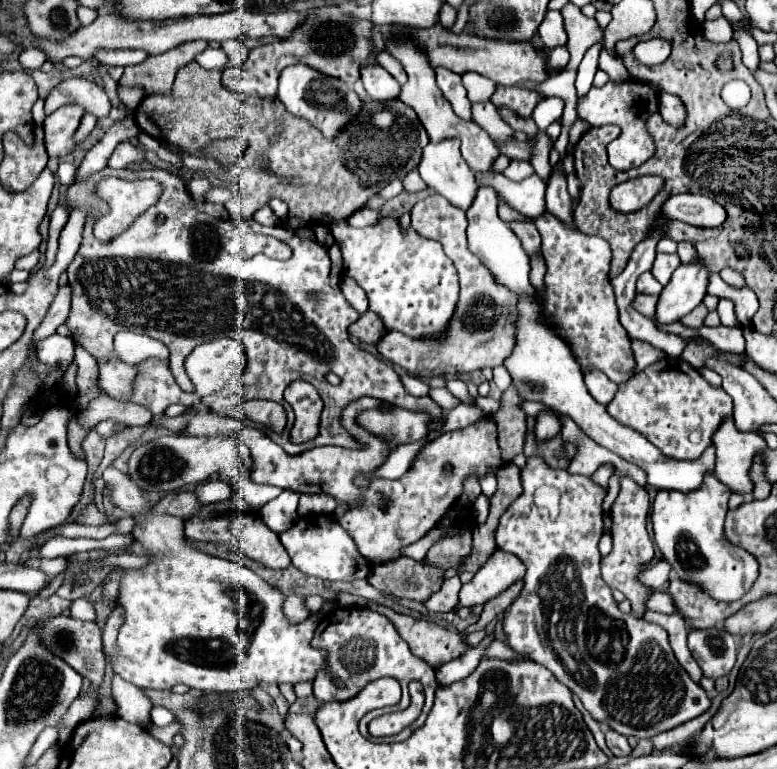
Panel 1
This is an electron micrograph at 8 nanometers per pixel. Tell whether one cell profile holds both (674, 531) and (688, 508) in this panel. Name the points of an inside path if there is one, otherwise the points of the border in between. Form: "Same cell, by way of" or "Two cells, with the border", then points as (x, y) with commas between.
Same cell, by way of (687, 522)

